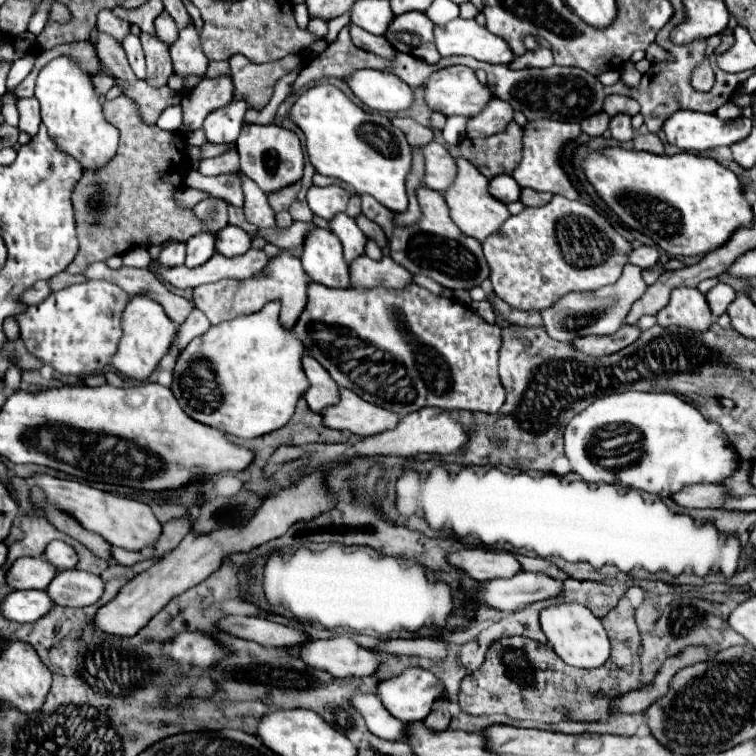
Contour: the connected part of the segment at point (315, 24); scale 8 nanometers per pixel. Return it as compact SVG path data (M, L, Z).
M311 17L311 21L309 21L307 29L309 29L311 33L315 33L319 39L323 39L323 37L327 35L327 25L329 25L329 21L321 21L321 19Z

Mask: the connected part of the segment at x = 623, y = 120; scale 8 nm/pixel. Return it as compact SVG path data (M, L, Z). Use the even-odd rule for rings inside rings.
M617 115L611 119L611 135L617 141L631 141L633 139L633 129L631 129L631 117L629 115Z

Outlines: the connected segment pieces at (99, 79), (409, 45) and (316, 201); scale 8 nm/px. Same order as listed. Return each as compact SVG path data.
M99 73L99 75L93 75L93 83L95 83L97 93L105 95L115 85L115 79L111 75L107 75L107 73Z
M409 11L393 19L387 39L401 53L409 53L427 63L437 63L441 55L433 45L433 29L435 23L425 13Z
M311 185L307 191L307 203L311 211L323 219L331 219L335 213L341 213L347 209L349 203L349 193L339 187L339 185L329 185L329 187L317 187Z

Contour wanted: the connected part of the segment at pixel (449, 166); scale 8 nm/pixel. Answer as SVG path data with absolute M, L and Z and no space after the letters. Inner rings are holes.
M431 141L423 147L425 155L425 187L435 191L445 191L455 181L457 161L445 149L445 145Z

